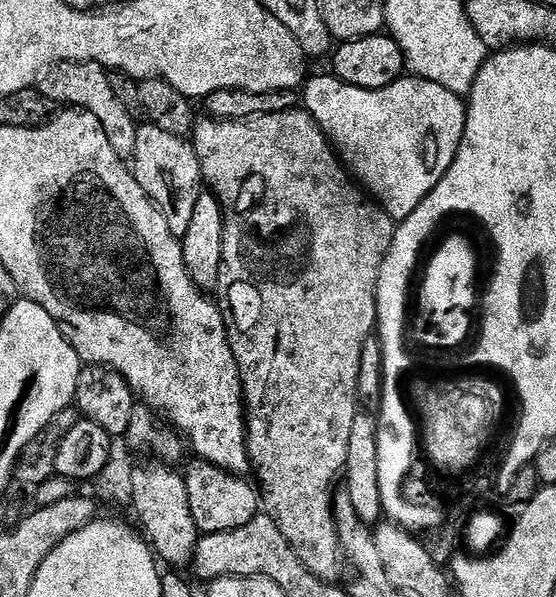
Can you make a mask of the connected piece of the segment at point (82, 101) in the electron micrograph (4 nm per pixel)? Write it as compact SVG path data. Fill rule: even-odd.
M60 63L44 72L39 80L38 89L54 105L67 105L72 109L89 111L102 121L102 129L106 129L106 137L110 137L110 145L114 145L114 153L125 161L131 160L136 154L138 141L138 123L126 108L114 89L110 89L109 72L96 63Z

